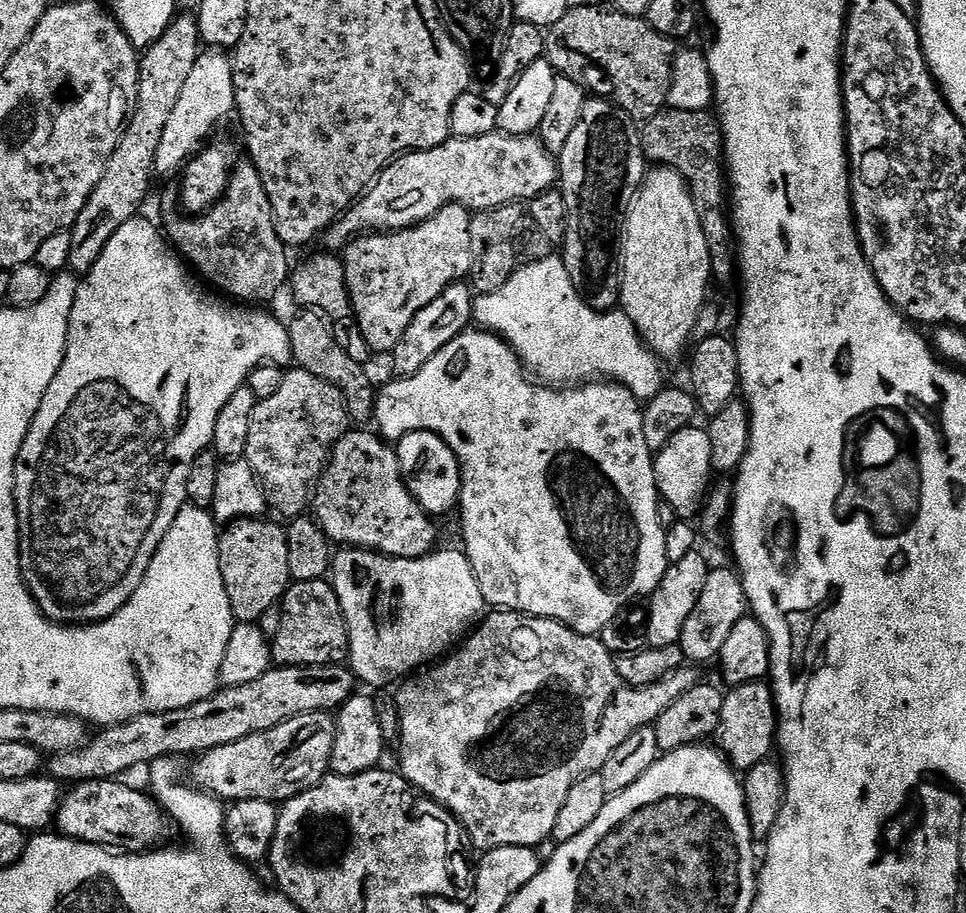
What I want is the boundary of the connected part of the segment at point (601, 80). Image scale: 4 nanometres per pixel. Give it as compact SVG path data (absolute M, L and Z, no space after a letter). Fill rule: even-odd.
M569 7L559 22L547 29L546 58L559 75L589 89L604 88L608 84L612 91L610 99L617 108L637 122L649 120L663 112L668 103L677 41L658 34L647 19L608 8Z

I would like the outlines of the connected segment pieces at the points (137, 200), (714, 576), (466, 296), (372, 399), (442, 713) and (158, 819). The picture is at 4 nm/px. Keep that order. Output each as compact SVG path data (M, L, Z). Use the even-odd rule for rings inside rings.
M177 15L170 27L154 43L149 44L140 60L140 86L134 101L134 111L123 129L120 145L114 150L106 170L102 174L102 182L90 194L82 214L78 214L76 224L71 228L71 247L68 268L73 273L83 274L91 270L94 262L98 262L98 254L106 250L106 242L114 238L114 233L122 222L130 222L132 217L141 211L144 199L152 188L152 176L156 167L156 155L158 146L162 142L162 130L166 130L166 122L174 110L174 102L178 102L178 94L182 94L182 86L186 86L186 78L190 78L190 70L194 70L194 62L199 58L202 51L200 38L200 25L197 17Z
M713 567L709 571L706 587L702 589L702 598L698 598L698 606L694 606L686 626L682 626L679 646L685 661L693 660L696 664L704 664L707 660L715 661L734 626L738 626L738 622L742 622L742 618L749 615L748 599L744 584L740 581L740 573L729 568Z
M461 282L442 290L442 294L438 294L438 298L434 298L434 302L430 302L430 306L422 306L422 310L418 310L418 314L414 314L414 322L410 322L410 326L406 326L406 334L402 334L402 338L398 338L398 346L390 354L392 368L396 371L393 373L400 378L418 374L418 370L422 370L422 366L426 366L426 362L430 362L430 358L434 358L434 354L438 354L438 350L442 350L442 346L454 342L454 338L469 331L474 320L473 303L473 289L467 283Z
M305 308L297 313L297 316L288 324L295 367L338 386L348 407L348 415L353 421L371 421L376 414L377 385L372 385L367 370L340 345L340 340L336 337L337 325L328 317L326 310Z
M492 610L481 619L478 627L449 655L439 662L433 663L427 670L405 679L399 685L398 703L400 705L400 768L405 780L413 789L420 788L425 797L444 805L457 820L460 821L467 839L480 847L480 850L497 848L498 846L526 846L536 848L544 839L548 840L555 828L562 804L566 801L571 787L580 779L600 773L606 766L606 758L634 734L634 730L642 730L655 725L658 719L686 690L690 690L698 682L698 676L687 672L687 667L681 666L676 671L662 678L656 684L633 686L627 684L616 669L613 653L606 650L599 635L583 636L557 620L548 620L544 616L525 616L522 612L507 610Z
M123 779L87 780L73 784L63 793L54 828L70 840L96 844L99 848L130 852L150 852L165 843L170 817L147 791L139 792Z

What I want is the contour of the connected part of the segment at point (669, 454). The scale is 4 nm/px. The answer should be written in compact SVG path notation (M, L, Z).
M693 426L674 434L674 438L666 442L663 450L655 453L654 463L656 490L660 493L661 501L674 506L681 521L688 522L699 517L700 509L704 506L704 498L710 491L710 481L714 476L707 431L703 427Z

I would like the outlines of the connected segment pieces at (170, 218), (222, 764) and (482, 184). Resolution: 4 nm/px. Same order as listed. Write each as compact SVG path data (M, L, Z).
M251 162L237 163L232 169L223 198L215 201L209 208L212 209L197 220L180 220L176 213L175 194L166 193L164 220L168 223L167 239L173 249L209 285L217 284L212 286L219 289L225 297L236 302L247 302L252 306L267 305L264 303L274 299L279 294L280 287L289 283L290 252L282 238L278 238L272 203L256 165Z
M329 713L302 714L250 738L203 753L192 768L191 783L225 802L262 798L283 802L318 786L329 775L336 722Z
M495 131L485 136L479 136L478 138L449 138L444 144L439 144L437 148L427 148L421 152L406 152L403 156L397 156L387 168L381 171L380 175L372 181L367 192L360 197L359 200L348 209L340 219L328 228L323 235L322 240L325 240L325 247L332 252L338 252L346 248L351 243L352 239L355 239L359 235L363 234L375 234L378 232L398 232L401 228L412 228L416 224L420 224L426 218L430 218L434 214L438 214L438 210L442 210L447 204L460 204L462 207L471 210L473 213L485 212L491 208L497 208L503 204L514 204L517 202L529 202L535 196L543 197L548 187L555 185L558 180L558 164L554 159L553 153L545 150L543 144L535 135L530 136L509 136L507 132Z

